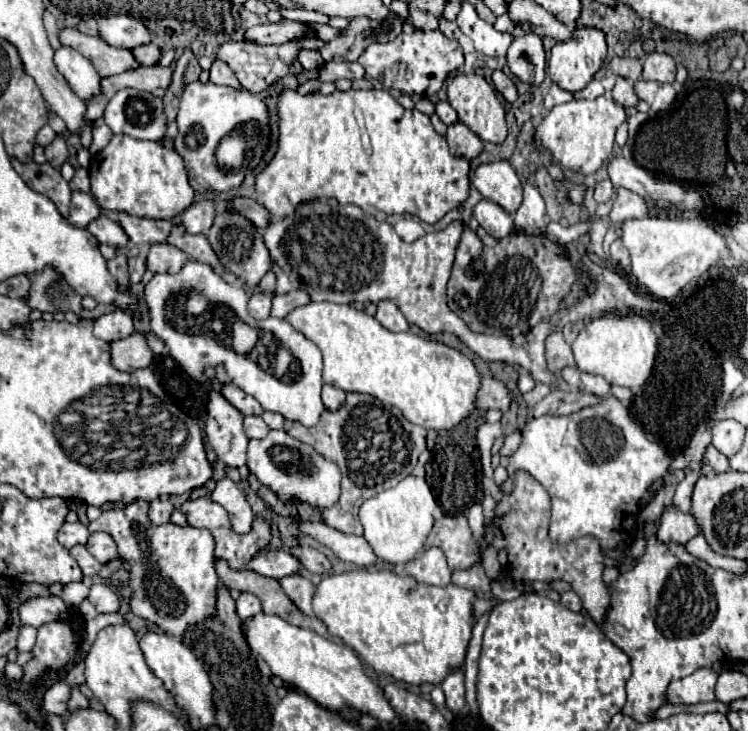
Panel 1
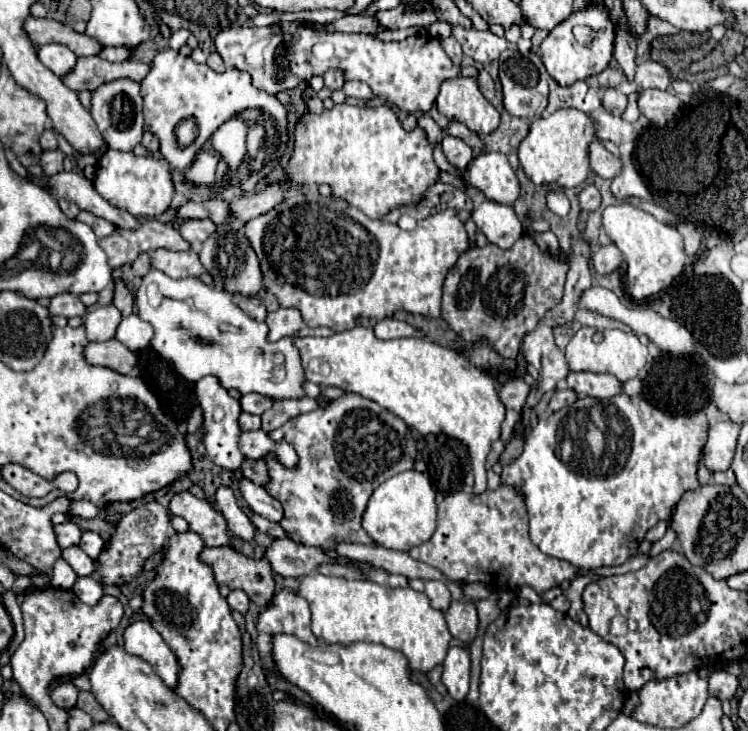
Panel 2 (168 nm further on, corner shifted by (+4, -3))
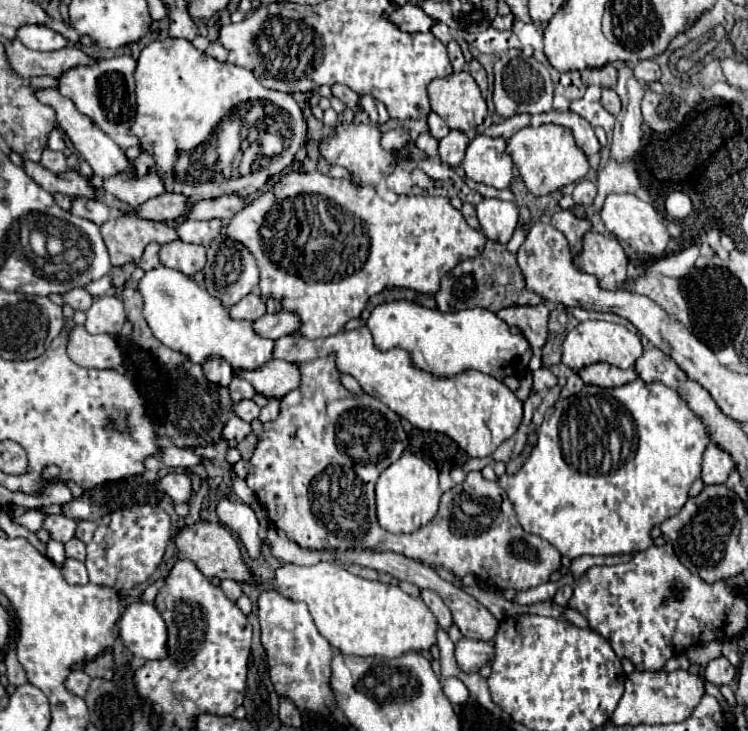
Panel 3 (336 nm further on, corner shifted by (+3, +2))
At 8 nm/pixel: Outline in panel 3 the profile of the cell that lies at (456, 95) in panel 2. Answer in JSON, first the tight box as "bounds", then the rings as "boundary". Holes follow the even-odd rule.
{"bounds":[429,71,487,131],"boundary":[[[467,71],[429,83],[431,111],[441,115],[451,129],[473,131],[487,117],[487,103]]]}

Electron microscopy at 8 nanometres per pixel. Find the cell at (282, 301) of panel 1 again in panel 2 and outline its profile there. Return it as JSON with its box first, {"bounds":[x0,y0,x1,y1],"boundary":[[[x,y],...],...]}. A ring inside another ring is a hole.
{"bounds":[266,308,335,342],"boundary":[[[280,308],[276,312],[270,312],[266,316],[266,324],[270,328],[270,332],[268,332],[270,342],[276,342],[284,336],[292,336],[292,338],[294,336],[328,337],[335,334],[335,331],[330,328],[309,328],[304,324],[304,320],[296,308]]]}

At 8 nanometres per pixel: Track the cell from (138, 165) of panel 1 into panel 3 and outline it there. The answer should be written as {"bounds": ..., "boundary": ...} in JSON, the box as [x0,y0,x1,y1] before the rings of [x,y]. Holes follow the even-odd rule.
{"bounds":[103,161,165,207],"boundary":[[[129,161],[129,169],[125,173],[117,173],[103,181],[103,191],[129,203],[131,207],[139,207],[145,201],[163,195],[165,185],[155,169],[149,169],[145,175],[137,175],[133,161]]]}

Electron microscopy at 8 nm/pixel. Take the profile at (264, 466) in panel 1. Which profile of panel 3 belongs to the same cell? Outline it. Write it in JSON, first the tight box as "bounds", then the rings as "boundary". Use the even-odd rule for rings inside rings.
{"bounds":[223,415,251,443],"boundary":[[[233,415],[233,417],[227,421],[225,429],[223,429],[223,437],[225,437],[227,441],[229,441],[229,439],[235,439],[235,441],[239,443],[239,441],[243,441],[247,435],[251,435],[251,425],[245,423],[245,421],[241,421],[237,415]]]}

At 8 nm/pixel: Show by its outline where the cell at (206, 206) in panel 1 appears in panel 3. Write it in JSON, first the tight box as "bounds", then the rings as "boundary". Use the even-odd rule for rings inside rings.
{"bounds":[177,219,221,247],"boundary":[[[185,219],[177,227],[177,235],[185,243],[197,243],[197,245],[207,247],[219,235],[219,229],[221,229],[221,221],[219,219],[211,219],[211,221]]]}

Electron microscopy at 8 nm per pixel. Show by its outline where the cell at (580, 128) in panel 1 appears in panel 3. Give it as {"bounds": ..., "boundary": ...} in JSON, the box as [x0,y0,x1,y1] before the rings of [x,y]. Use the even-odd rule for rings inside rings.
{"bounds":[507,123,589,195],"boundary":[[[547,123],[539,127],[523,127],[507,141],[507,153],[513,157],[515,167],[533,195],[549,195],[569,183],[577,183],[589,171],[585,153],[581,153],[573,141],[573,133],[563,125]]]}

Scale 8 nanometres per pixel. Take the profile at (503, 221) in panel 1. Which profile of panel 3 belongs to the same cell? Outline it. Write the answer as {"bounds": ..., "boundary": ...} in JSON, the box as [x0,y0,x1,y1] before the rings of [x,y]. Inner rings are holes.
{"bounds":[477,199,519,243],"boundary":[[[483,199],[477,207],[477,217],[487,239],[507,243],[519,223],[519,209],[513,201]]]}

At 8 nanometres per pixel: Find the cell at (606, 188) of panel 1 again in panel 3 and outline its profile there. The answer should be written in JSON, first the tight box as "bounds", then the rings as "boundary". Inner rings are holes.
{"bounds":[573,179,597,207],"boundary":[[[583,179],[583,181],[579,181],[579,183],[575,185],[575,191],[573,191],[575,203],[579,203],[579,205],[583,205],[583,207],[589,207],[589,205],[593,203],[595,195],[597,195],[597,187],[595,187],[591,181]]]}

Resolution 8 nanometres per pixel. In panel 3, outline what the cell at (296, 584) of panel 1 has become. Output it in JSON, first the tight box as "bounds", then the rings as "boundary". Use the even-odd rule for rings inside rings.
{"bounds":[257,591,333,715],"boundary":[[[263,591],[257,601],[257,617],[261,625],[261,643],[267,653],[269,677],[275,685],[275,691],[283,697],[289,697],[299,709],[317,711],[329,715],[327,705],[333,703],[329,691],[331,659],[333,651],[325,637],[319,635],[305,603],[289,601],[281,597],[279,591]]]}

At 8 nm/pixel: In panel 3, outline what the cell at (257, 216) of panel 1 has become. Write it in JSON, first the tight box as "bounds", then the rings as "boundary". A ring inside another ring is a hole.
{"bounds":[135,193,189,221],"boundary":[[[163,193],[155,199],[149,199],[145,205],[137,209],[135,215],[151,219],[151,221],[175,221],[189,213],[187,199],[175,193]]]}

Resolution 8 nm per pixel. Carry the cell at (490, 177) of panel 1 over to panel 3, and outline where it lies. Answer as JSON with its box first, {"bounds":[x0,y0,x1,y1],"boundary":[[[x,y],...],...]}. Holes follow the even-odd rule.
{"bounds":[461,135,513,189],"boundary":[[[475,135],[467,147],[465,159],[461,163],[465,175],[477,183],[485,183],[491,185],[495,189],[507,189],[511,185],[513,179],[513,159],[509,157],[509,153],[505,151],[507,141],[503,137],[485,137],[485,135]]]}

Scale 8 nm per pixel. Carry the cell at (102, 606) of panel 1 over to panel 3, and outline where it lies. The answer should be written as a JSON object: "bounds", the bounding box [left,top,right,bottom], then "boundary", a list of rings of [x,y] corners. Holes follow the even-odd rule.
{"bounds":[61,559,89,585],"boundary":[[[67,559],[65,565],[61,567],[63,571],[63,577],[67,583],[71,585],[87,585],[89,583],[89,577],[87,577],[87,569],[81,561],[75,561],[75,559]]]}

